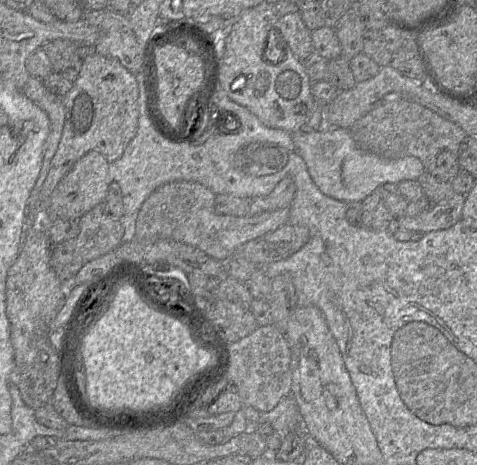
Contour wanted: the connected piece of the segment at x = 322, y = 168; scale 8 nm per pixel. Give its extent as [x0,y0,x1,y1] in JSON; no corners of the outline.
[292,129,424,203]

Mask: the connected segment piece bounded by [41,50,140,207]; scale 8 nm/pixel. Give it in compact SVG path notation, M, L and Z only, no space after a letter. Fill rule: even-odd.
M84 50L82 67L72 89L64 96L65 121L57 151L41 190L41 207L46 205L60 181L74 164L90 151L101 153L110 163L119 159L134 138L139 119L137 76L118 60Z

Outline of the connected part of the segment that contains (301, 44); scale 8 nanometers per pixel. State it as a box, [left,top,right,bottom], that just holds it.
[275,12,312,60]

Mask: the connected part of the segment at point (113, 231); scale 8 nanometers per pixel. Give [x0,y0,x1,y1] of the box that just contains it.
[51,202,124,282]

